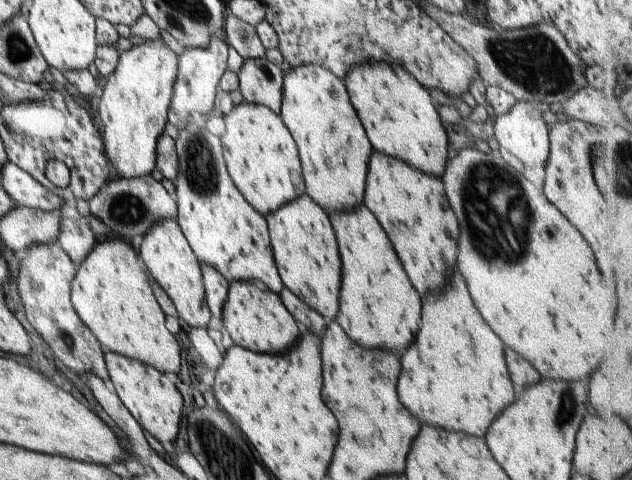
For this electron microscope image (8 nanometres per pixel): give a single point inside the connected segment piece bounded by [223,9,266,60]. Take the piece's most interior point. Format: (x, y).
(237, 33)

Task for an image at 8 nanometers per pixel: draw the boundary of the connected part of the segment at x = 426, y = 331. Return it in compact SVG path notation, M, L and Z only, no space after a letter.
M454 272L452 286L438 294L426 296L422 302L422 322L416 334L414 346L410 346L402 356L402 374L398 380L398 398L414 414L422 424L438 426L444 430L484 436L490 428L490 422L498 418L502 412L517 397L517 390L512 390L506 362L504 362L504 348L500 338L490 330L484 322L480 312L476 310L462 276Z

